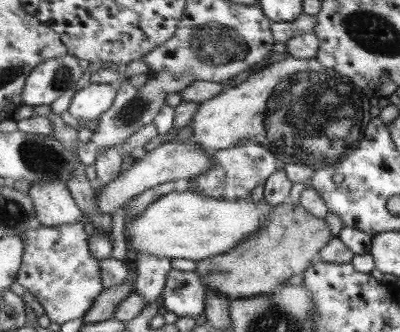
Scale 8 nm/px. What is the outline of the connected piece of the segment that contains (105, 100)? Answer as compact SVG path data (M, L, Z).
M91 83L87 88L76 92L72 98L68 112L79 120L93 125L116 102L118 86Z

